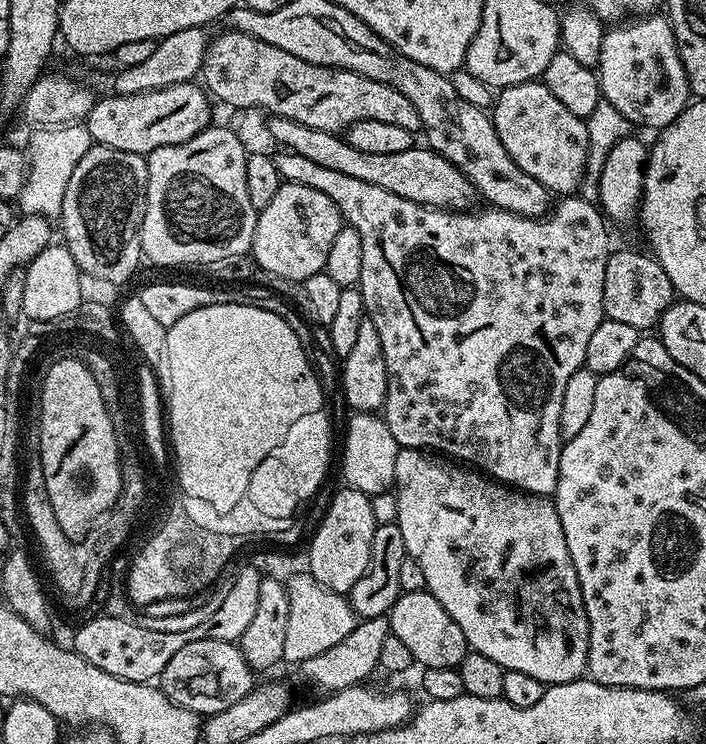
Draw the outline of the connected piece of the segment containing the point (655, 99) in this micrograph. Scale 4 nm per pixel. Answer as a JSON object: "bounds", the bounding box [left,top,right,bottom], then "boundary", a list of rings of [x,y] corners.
{"bounds":[598,14,690,130],"boundary":[[[644,14],[639,18],[629,19],[623,26],[609,27],[604,33],[598,75],[601,97],[608,100],[632,126],[641,124],[644,128],[656,128],[655,130],[669,128],[690,103],[686,70],[678,54],[672,24],[664,14]]]}

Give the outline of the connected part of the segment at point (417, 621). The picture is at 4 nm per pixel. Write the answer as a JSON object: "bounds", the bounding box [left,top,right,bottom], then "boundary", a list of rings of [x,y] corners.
{"bounds":[387,590,470,669],"boundary":[[[427,590],[401,592],[387,617],[391,635],[398,637],[402,646],[410,650],[413,661],[421,669],[459,668],[462,658],[470,650],[466,634],[462,634],[458,622],[446,614],[442,602],[438,602],[438,598],[434,598]]]}

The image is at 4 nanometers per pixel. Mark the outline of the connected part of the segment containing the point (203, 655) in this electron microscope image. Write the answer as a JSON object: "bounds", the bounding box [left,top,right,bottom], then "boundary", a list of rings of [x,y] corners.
{"bounds":[158,638,254,717],"boundary":[[[205,638],[182,646],[182,650],[178,650],[178,654],[166,662],[158,677],[158,686],[178,706],[209,717],[246,698],[254,687],[252,676],[254,669],[233,641]]]}

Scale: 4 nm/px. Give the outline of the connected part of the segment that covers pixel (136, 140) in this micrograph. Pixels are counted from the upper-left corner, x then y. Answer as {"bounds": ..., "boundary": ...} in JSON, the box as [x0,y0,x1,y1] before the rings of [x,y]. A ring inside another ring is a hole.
{"bounds":[86,82,213,154],"boundary":[[[196,82],[129,96],[108,94],[105,100],[97,99],[93,103],[86,118],[86,127],[97,144],[114,146],[114,150],[147,154],[162,146],[186,142],[197,136],[203,128],[209,127],[213,123],[211,103],[213,101],[209,93]]]}

